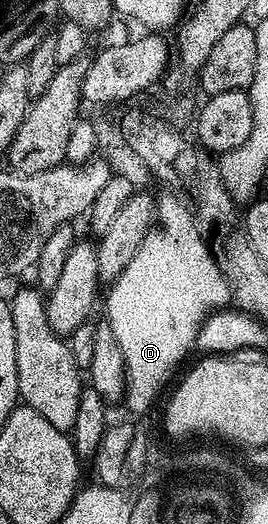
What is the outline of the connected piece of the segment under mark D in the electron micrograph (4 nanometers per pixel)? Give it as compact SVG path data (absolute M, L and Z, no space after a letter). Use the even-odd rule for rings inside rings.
M166 197L163 201L159 200L156 205L156 224L150 230L150 234L144 239L144 243L136 251L136 255L128 263L128 267L124 267L124 271L118 278L109 286L110 298L106 301L105 316L110 322L112 331L116 335L116 339L120 343L120 351L124 351L124 363L126 364L126 395L124 398L124 405L127 405L134 413L146 413L154 405L154 400L158 397L158 392L166 385L166 380L170 377L170 372L181 363L186 357L186 352L191 348L195 348L198 333L205 324L206 318L217 310L221 310L223 306L229 302L232 297L232 290L229 280L224 272L223 266L216 260L215 254L212 252L211 246L207 241L198 234L198 229L194 226L194 221L190 218L190 213L178 201L173 201L172 198Z

